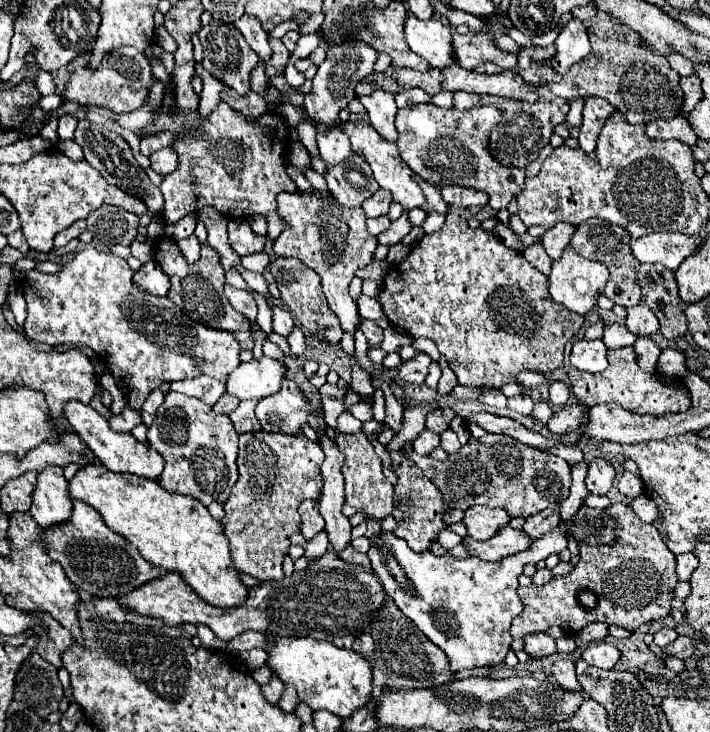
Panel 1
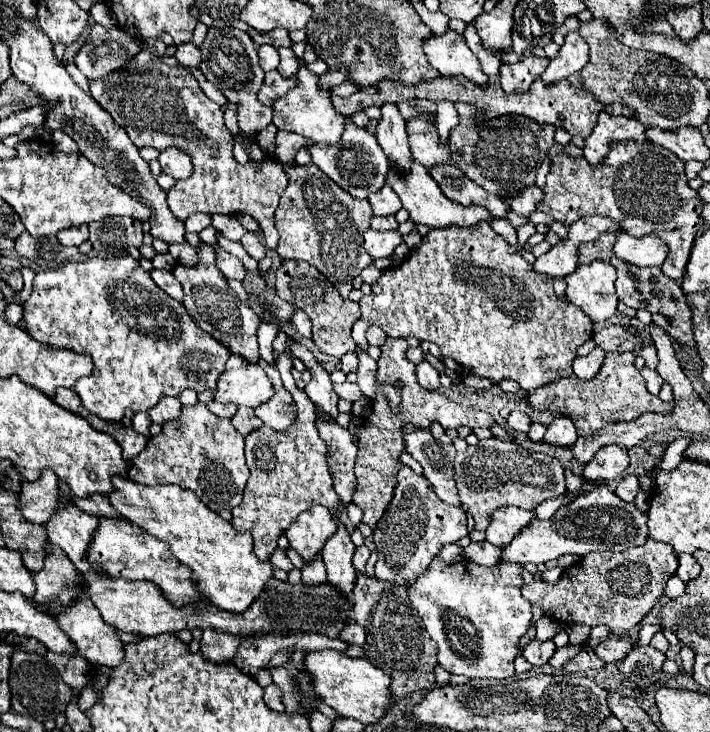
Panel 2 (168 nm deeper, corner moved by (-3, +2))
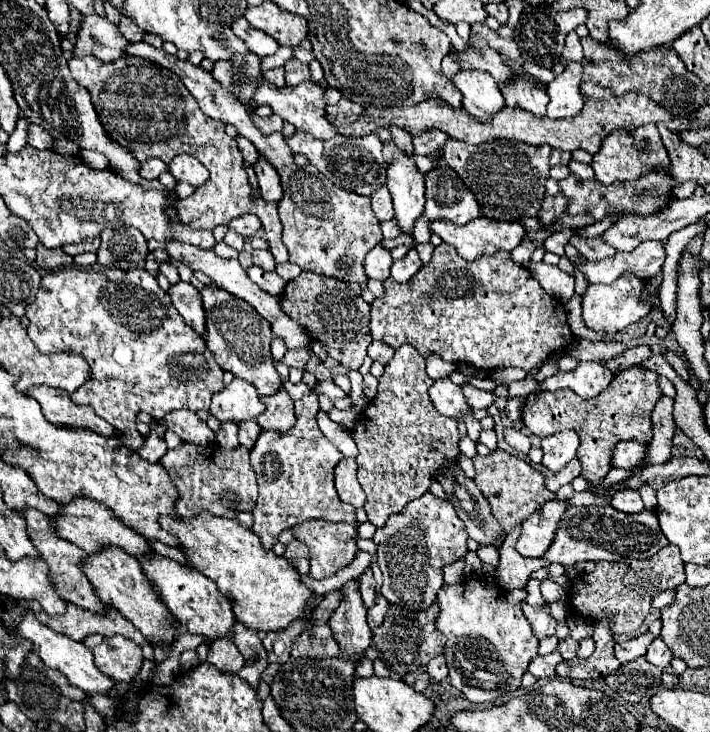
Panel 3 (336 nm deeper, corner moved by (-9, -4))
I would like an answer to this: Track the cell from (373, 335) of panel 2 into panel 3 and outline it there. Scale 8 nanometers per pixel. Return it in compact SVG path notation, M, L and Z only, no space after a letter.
M371 342L371 346L369 346L371 360L377 360L381 364L387 364L393 358L393 354L395 354L395 350L383 342Z

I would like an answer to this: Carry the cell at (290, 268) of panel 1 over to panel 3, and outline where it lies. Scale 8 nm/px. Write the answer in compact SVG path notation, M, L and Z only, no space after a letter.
M301 272L299 278L285 286L281 296L283 312L299 322L311 340L325 344L327 354L349 370L357 370L367 356L367 346L371 344L369 332L369 304L355 294L347 282L319 276L313 272Z

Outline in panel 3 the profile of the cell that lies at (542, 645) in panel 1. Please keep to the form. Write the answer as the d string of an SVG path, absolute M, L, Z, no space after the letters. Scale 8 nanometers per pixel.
M555 650L555 652L547 654L547 656L537 656L537 658L533 658L533 660L529 662L529 672L531 672L533 676L537 676L537 678L551 678L551 676L555 676L555 666L557 666L559 662L563 662L563 658L561 658L561 654L557 654L557 650Z

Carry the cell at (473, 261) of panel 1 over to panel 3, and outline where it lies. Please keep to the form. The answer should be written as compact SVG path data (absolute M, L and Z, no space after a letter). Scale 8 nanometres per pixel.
M443 242L435 248L433 260L425 264L413 278L403 284L387 278L383 288L385 294L371 302L369 328L373 340L381 340L395 350L403 344L411 344L423 358L437 354L445 362L463 362L479 370L497 370L509 366L531 370L537 364L543 364L553 352L565 350L575 340L561 302L549 296L527 268L513 264L505 252L465 262L453 250L453 246Z

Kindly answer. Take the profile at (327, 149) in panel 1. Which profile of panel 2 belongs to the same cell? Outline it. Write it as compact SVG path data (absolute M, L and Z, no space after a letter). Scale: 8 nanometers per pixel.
M295 44L293 52L297 54L301 66L297 72L297 88L289 90L283 98L279 98L273 104L273 124L277 126L277 130L289 130L295 134L301 134L305 138L309 138L315 144L339 144L341 142L341 134L345 130L345 118L339 116L331 104L331 100L327 96L323 96L323 92L319 92L319 78L315 74L311 74L305 68L305 62L301 58L301 54L305 52L305 44Z

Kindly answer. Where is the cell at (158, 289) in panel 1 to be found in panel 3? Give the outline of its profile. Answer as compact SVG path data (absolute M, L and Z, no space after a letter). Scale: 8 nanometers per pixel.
M179 282L171 286L169 296L185 324L191 326L199 336L205 336L205 310L199 290L189 282Z

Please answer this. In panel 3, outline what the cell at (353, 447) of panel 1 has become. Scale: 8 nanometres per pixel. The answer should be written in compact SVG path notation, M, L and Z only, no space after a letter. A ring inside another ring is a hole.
M401 346L379 378L377 398L367 404L353 428L359 448L357 476L367 494L367 520L381 528L389 514L401 512L411 500L425 494L441 466L439 450L455 450L455 420L439 414L429 398L433 380L425 372L425 360L411 346ZM363 430L363 432L361 432Z

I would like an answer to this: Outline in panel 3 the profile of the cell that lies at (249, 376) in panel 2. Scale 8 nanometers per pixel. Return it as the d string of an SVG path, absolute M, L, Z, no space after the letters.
M233 378L229 386L221 392L213 394L209 414L215 416L219 422L243 422L257 418L265 406L257 396L257 390L249 386L249 382L241 378Z

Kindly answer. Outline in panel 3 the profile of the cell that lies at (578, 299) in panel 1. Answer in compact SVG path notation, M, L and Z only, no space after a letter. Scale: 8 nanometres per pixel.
M625 274L625 276L617 278L613 284L587 286L587 290L583 294L585 326L595 332L601 332L601 334L615 334L615 332L625 330L629 324L639 322L641 318L645 318L651 312L651 306L643 298L643 288L645 288L645 282L633 274Z

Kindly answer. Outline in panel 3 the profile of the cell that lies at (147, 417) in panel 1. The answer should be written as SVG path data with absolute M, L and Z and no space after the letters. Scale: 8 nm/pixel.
M173 410L165 414L165 426L179 434L185 442L197 444L197 446L209 446L215 440L213 430L197 418L195 412L189 410Z

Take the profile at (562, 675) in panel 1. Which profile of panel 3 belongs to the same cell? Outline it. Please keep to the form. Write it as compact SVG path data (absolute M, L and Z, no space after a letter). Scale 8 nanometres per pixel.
M571 636L565 638L565 640L559 640L559 646L557 646L557 650L559 650L561 656L563 656L563 660L571 660L571 658L575 658L577 648L579 648L579 642L575 642Z

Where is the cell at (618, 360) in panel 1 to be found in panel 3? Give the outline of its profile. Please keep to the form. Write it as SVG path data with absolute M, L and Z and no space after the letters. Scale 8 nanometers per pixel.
M633 366L617 374L611 380L609 388L605 388L597 398L591 400L583 400L577 394L573 394L573 390L565 390L565 388L555 392L539 390L535 394L529 394L523 406L523 424L535 436L541 438L557 434L563 428L577 432L581 442L577 450L577 460L581 462L581 476L589 484L597 486L611 470L611 454L617 442L633 440L633 438L649 442L653 438L651 412L661 396L663 392L659 388L657 372L639 370L637 366Z

